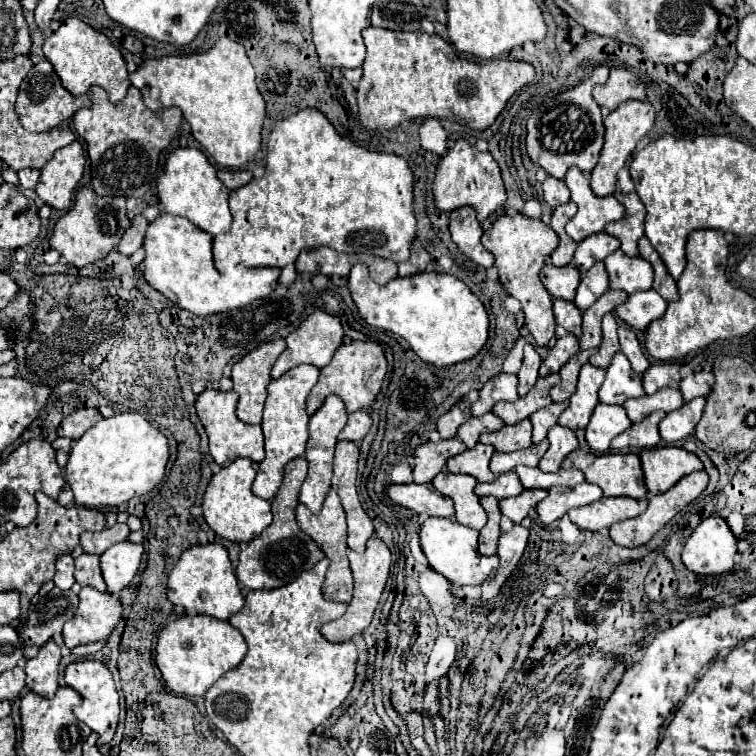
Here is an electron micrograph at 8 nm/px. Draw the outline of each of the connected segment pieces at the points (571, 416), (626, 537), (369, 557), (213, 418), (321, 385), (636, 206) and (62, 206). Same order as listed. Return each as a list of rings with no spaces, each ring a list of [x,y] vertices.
[[[585,364],[579,372],[577,392],[569,400],[569,408],[559,416],[561,426],[569,426],[571,430],[587,428],[595,406],[599,404],[599,388],[605,382],[605,370]]]
[[[701,470],[701,472],[693,472],[693,474],[685,476],[685,480],[677,482],[669,492],[665,492],[661,496],[651,496],[649,508],[645,510],[645,514],[635,516],[631,520],[625,520],[621,524],[613,524],[613,528],[609,530],[613,542],[619,546],[625,546],[625,548],[637,548],[637,546],[647,544],[675,514],[681,512],[681,508],[685,508],[689,502],[693,502],[707,488],[707,482],[709,482],[709,474],[705,470]]]
[[[373,536],[373,538],[369,540],[367,550],[365,550],[363,554],[357,554],[357,552],[349,550],[347,556],[349,556],[349,562],[351,562],[353,578],[355,578],[353,600],[349,602],[349,608],[347,608],[347,612],[345,612],[341,618],[337,618],[337,620],[333,620],[333,622],[329,622],[329,624],[325,624],[325,626],[321,628],[321,634],[323,634],[329,642],[335,642],[335,644],[339,644],[339,642],[349,642],[355,634],[361,634],[361,632],[371,624],[373,614],[375,614],[377,604],[379,604],[379,598],[381,598],[383,590],[385,590],[385,582],[387,582],[387,578],[389,578],[389,570],[391,570],[391,550],[389,550],[387,544],[385,544],[381,538],[377,538],[377,536]]]
[[[207,388],[197,396],[197,404],[195,404],[197,416],[201,418],[201,422],[207,430],[209,452],[219,466],[229,466],[237,458],[249,458],[253,462],[261,462],[265,458],[263,430],[261,430],[261,426],[251,426],[237,418],[237,414],[235,414],[237,402],[239,402],[237,392],[221,392],[221,390],[213,390],[213,388]]]
[[[347,340],[335,352],[333,360],[325,368],[321,368],[321,382],[317,382],[317,388],[313,390],[313,394],[309,394],[307,412],[309,414],[317,412],[317,408],[321,408],[325,398],[331,394],[343,398],[343,402],[347,404],[347,412],[369,410],[371,404],[375,402],[377,394],[381,392],[381,384],[383,384],[385,376],[387,376],[387,358],[385,358],[381,344]]]
[[[619,190],[615,192],[615,198],[625,206],[625,216],[617,222],[611,222],[605,232],[621,240],[621,250],[627,256],[639,256],[637,242],[645,236],[645,206],[637,192],[631,192],[623,196]]]
[[[79,140],[59,148],[41,168],[41,180],[35,188],[37,196],[55,210],[69,210],[75,186],[83,176],[83,168],[85,156]]]

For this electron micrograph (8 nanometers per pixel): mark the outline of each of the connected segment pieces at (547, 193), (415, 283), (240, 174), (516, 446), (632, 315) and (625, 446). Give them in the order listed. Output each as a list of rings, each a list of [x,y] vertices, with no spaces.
[[[549,176],[549,178],[543,182],[543,198],[545,198],[545,202],[547,202],[551,208],[555,208],[555,206],[559,206],[559,204],[569,202],[571,192],[569,192],[569,188],[563,184],[563,180],[557,180],[557,178],[551,178],[551,176]]]
[[[355,264],[349,272],[349,290],[367,324],[399,334],[423,362],[437,368],[475,358],[489,338],[489,316],[483,302],[451,274],[399,276],[381,286],[371,280],[365,264]]]
[[[219,170],[219,180],[229,190],[237,190],[237,188],[249,184],[253,180],[253,174],[251,174],[251,170]]]
[[[523,420],[521,424],[503,426],[497,432],[485,432],[481,436],[481,444],[495,446],[497,452],[515,452],[533,446],[533,426],[529,420]]]
[[[653,290],[647,292],[635,292],[629,296],[629,300],[625,304],[621,304],[621,308],[617,308],[617,316],[627,322],[631,328],[637,330],[647,330],[647,326],[653,320],[663,318],[667,310],[667,302]]]
[[[653,412],[649,414],[641,424],[633,424],[629,432],[623,432],[613,440],[613,452],[635,452],[637,450],[651,450],[661,444],[659,434],[659,422],[663,420],[665,412]]]

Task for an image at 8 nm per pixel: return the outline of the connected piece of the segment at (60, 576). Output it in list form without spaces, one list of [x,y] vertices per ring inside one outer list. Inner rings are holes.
[[[61,554],[57,558],[57,572],[53,582],[61,590],[69,590],[75,584],[75,558],[71,554]]]

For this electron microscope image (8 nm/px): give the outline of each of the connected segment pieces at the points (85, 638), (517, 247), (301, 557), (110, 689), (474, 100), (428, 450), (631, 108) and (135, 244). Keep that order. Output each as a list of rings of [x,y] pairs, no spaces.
[[[85,586],[79,592],[79,608],[75,616],[63,626],[65,646],[75,648],[79,644],[107,640],[115,626],[121,622],[121,614],[123,604],[119,596]]]
[[[523,214],[517,216],[499,216],[493,226],[483,234],[481,244],[495,256],[495,266],[499,270],[499,280],[509,290],[513,298],[517,298],[523,306],[525,326],[533,334],[539,346],[547,346],[551,338],[555,338],[555,314],[553,314],[553,296],[543,286],[539,272],[547,264],[547,258],[553,254],[553,248],[559,246],[559,236],[551,226],[541,220],[531,220]]]
[[[303,456],[297,460],[291,460],[287,464],[283,486],[279,488],[277,496],[271,502],[273,524],[269,528],[265,528],[265,532],[261,532],[261,536],[257,536],[249,544],[245,544],[239,554],[239,566],[237,566],[235,574],[243,586],[247,586],[251,590],[281,588],[281,586],[289,584],[291,578],[297,578],[301,572],[311,570],[313,564],[317,564],[321,558],[325,558],[325,554],[321,554],[321,548],[317,546],[317,542],[311,536],[307,536],[295,520],[295,506],[299,504],[299,490],[307,478],[307,470],[309,470],[309,464]]]
[[[99,660],[71,662],[65,668],[65,684],[75,688],[83,696],[83,704],[77,706],[73,712],[83,724],[87,724],[93,732],[99,734],[97,744],[101,746],[101,744],[111,742],[117,730],[117,722],[119,722],[119,694],[113,682],[113,674],[107,670],[107,666]]]
[[[371,26],[363,32],[363,40],[367,46],[367,58],[363,62],[363,78],[357,84],[357,104],[361,124],[375,132],[393,130],[399,124],[417,118],[447,118],[467,124],[473,130],[487,130],[501,114],[507,100],[535,78],[535,68],[527,62],[491,60],[477,64],[459,58],[453,46],[437,34],[429,36],[425,32],[395,32]]]
[[[459,438],[439,440],[439,442],[425,442],[415,448],[415,466],[413,466],[413,480],[417,484],[429,484],[433,478],[447,466],[447,460],[455,454],[465,452],[467,446]]]
[[[631,100],[631,102],[621,104],[617,110],[613,110],[605,118],[605,130],[607,130],[605,132],[605,144],[601,150],[599,164],[591,172],[591,190],[597,196],[609,196],[615,192],[617,172],[625,166],[625,162],[631,158],[637,142],[649,134],[653,124],[655,124],[655,108],[649,102],[641,102],[641,100]]]
[[[141,214],[135,216],[133,222],[131,222],[131,228],[125,232],[125,236],[121,240],[121,246],[117,246],[117,250],[121,254],[127,254],[127,256],[137,252],[143,246],[143,238],[145,238],[147,226],[149,226],[149,220],[145,216],[141,216]]]

